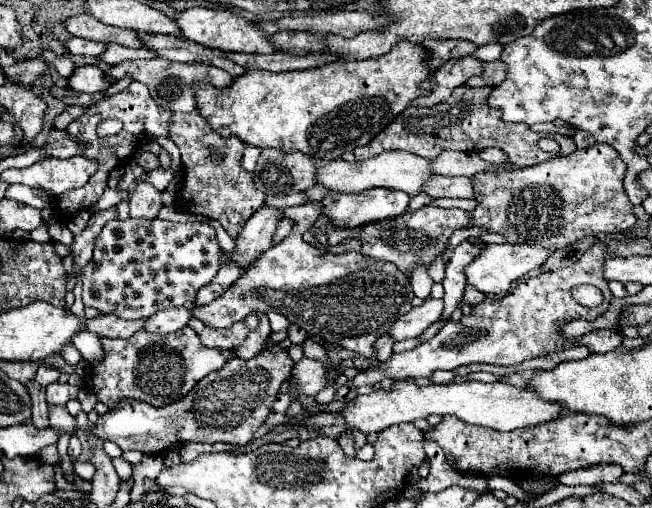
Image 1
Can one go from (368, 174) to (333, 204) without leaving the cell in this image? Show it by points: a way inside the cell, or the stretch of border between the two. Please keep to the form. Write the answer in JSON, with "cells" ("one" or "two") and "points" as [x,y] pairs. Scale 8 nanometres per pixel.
{"cells":"two","points":[[333,192],[352,194],[363,193],[373,188],[388,188],[400,190],[409,193],[412,196]]}

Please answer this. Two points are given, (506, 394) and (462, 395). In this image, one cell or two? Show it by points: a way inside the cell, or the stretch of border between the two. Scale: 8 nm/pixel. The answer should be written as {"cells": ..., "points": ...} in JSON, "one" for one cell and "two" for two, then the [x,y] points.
{"cells":"one","points":[[484,401]]}

